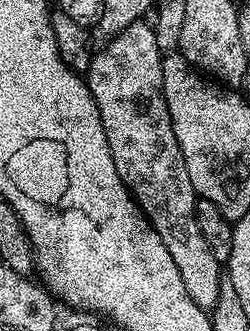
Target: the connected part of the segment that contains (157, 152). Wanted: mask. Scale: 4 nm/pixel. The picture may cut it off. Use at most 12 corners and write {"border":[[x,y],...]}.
{"border":[[137,21],[85,81],[117,172],[193,304],[225,274],[163,95],[164,53]]}

